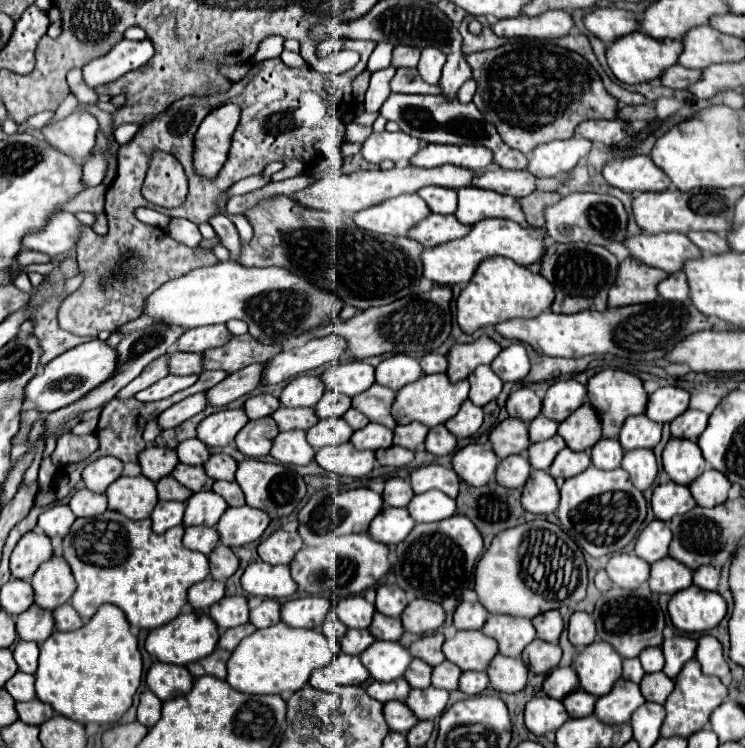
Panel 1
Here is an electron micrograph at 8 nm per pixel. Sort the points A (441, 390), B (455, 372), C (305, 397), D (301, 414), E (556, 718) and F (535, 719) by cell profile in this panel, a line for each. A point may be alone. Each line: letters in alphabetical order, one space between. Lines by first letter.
A
B
C
D
E F

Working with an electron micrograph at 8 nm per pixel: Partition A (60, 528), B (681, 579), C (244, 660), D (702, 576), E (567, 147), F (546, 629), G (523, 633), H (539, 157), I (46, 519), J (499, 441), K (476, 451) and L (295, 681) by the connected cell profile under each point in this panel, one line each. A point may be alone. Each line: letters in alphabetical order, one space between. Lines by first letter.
A I
B
C L
D
E H
F
G
J
K

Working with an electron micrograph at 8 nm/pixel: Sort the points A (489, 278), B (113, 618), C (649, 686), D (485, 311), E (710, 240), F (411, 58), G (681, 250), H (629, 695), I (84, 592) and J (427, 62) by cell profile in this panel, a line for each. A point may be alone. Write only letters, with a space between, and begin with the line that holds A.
A D
B
C
E
F
G
H
I
J

